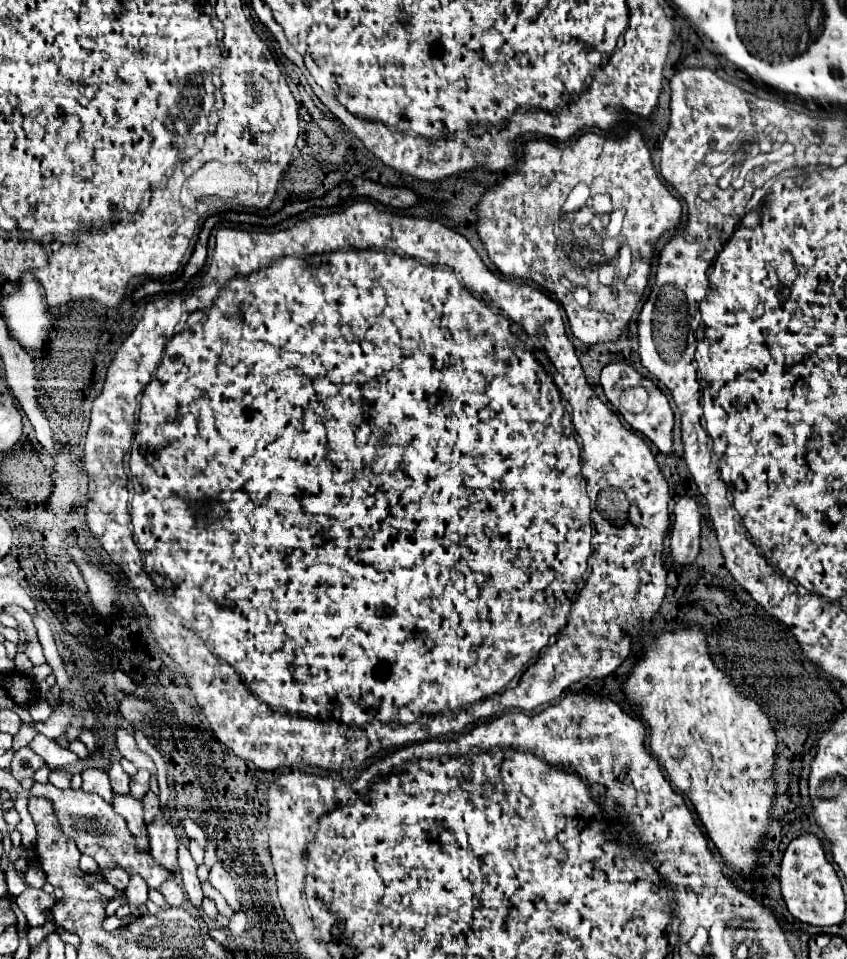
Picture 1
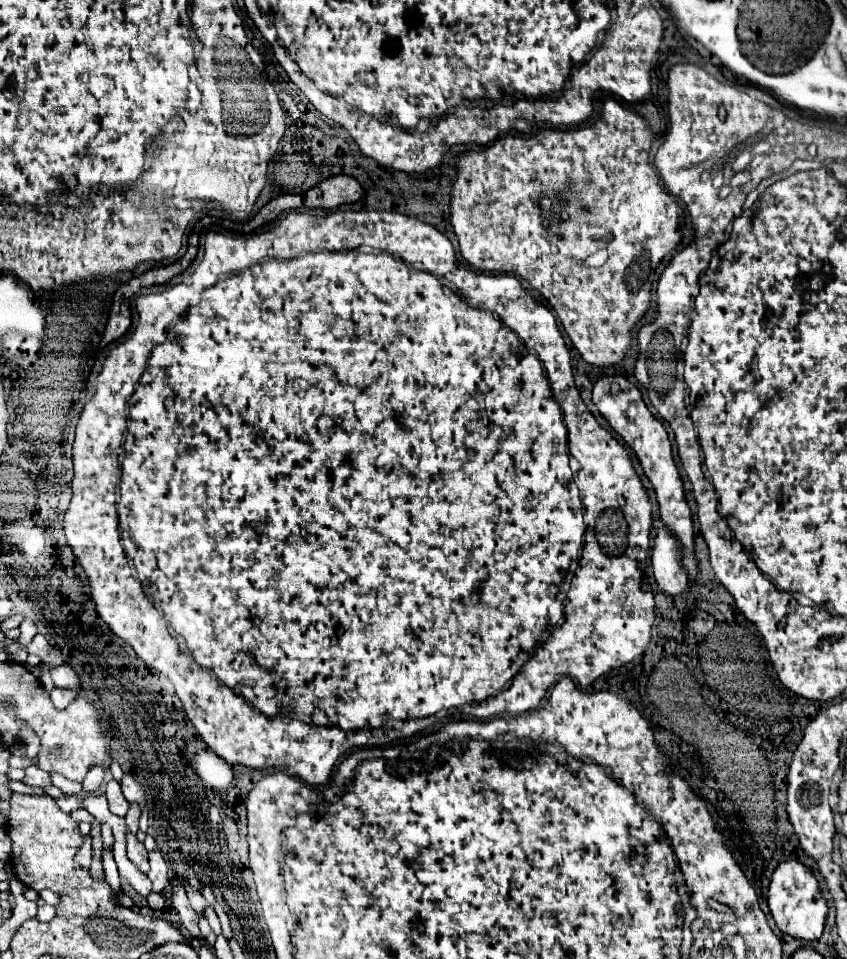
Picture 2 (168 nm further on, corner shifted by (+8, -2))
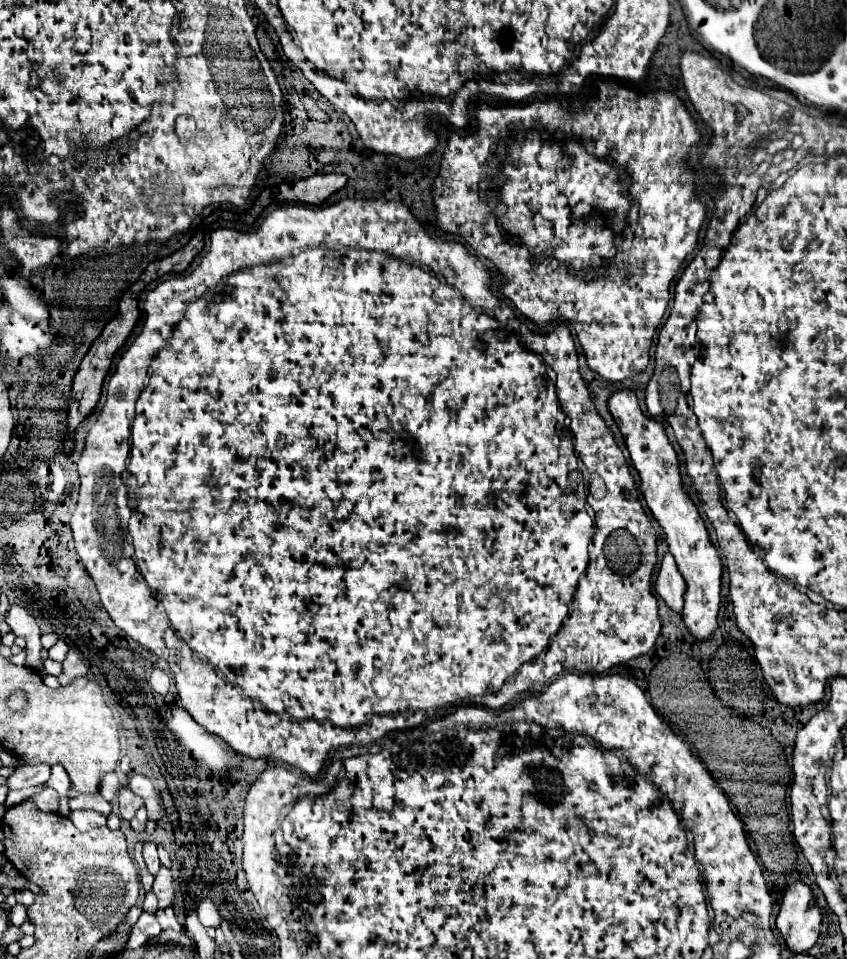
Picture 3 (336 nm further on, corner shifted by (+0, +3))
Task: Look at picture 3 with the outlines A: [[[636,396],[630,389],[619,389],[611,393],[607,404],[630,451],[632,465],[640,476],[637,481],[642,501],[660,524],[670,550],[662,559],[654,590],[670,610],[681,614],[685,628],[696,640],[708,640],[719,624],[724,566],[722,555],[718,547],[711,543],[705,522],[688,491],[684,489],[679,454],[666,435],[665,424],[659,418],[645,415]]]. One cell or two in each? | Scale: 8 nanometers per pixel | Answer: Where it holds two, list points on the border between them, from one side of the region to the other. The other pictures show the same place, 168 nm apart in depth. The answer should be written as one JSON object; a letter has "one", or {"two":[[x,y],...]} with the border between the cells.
{"A":{"two":[[669,553],[673,556],[677,569],[685,581],[686,588],[683,593],[681,613]]}}

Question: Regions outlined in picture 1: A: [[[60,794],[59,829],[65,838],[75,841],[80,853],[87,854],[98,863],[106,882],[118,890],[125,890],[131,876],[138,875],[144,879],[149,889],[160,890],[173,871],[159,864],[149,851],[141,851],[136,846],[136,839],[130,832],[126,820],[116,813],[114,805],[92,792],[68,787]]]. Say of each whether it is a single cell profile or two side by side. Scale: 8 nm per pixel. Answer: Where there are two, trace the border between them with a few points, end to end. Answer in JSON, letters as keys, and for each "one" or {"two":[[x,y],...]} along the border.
{"A":{"two":[[103,871],[120,867],[130,876]]}}

